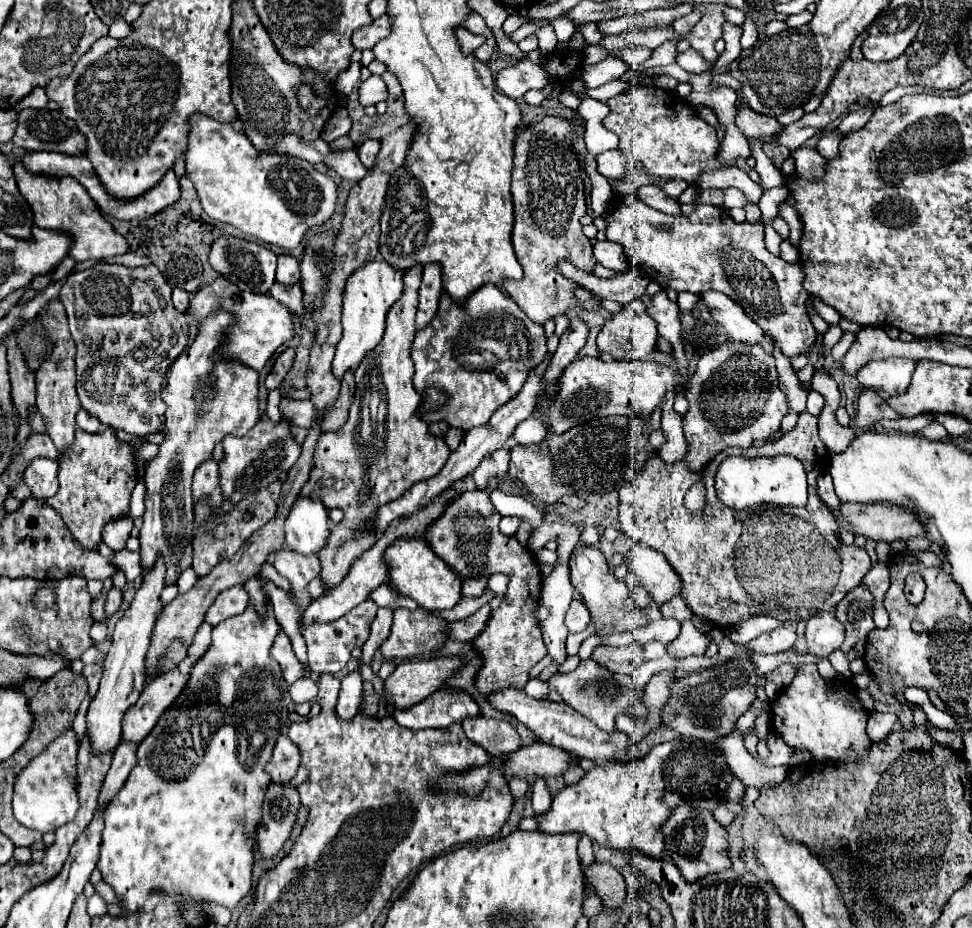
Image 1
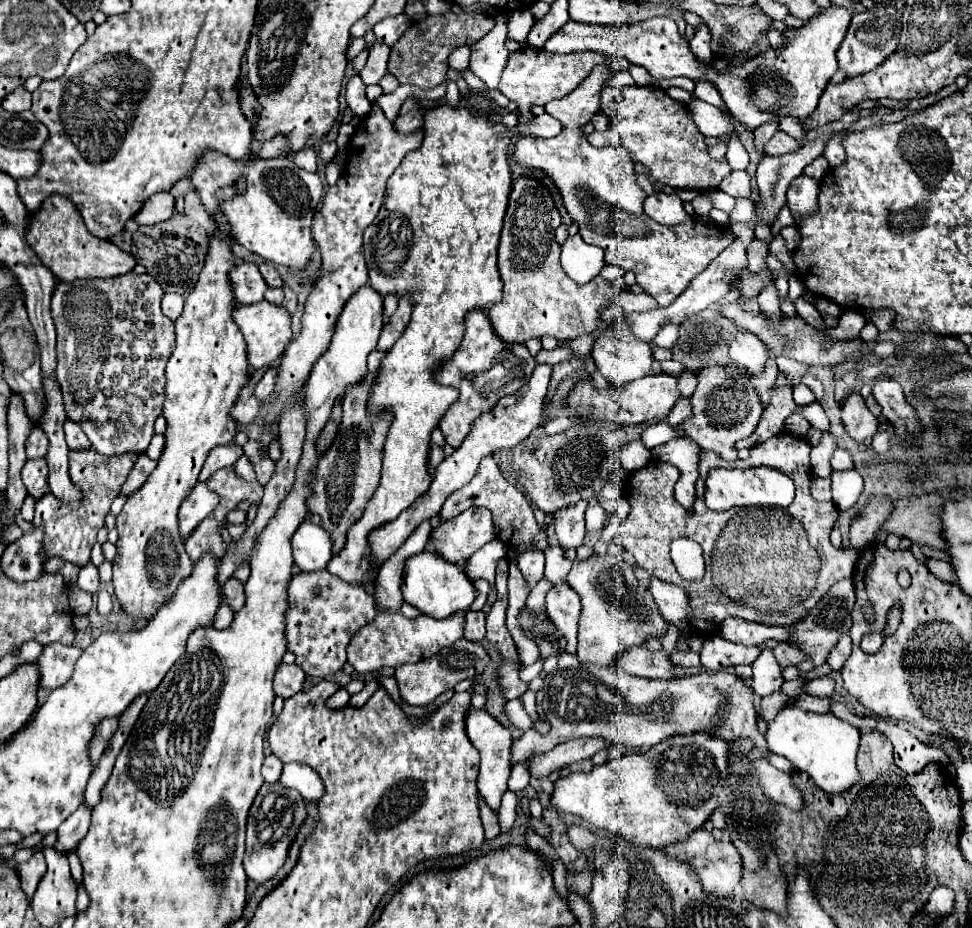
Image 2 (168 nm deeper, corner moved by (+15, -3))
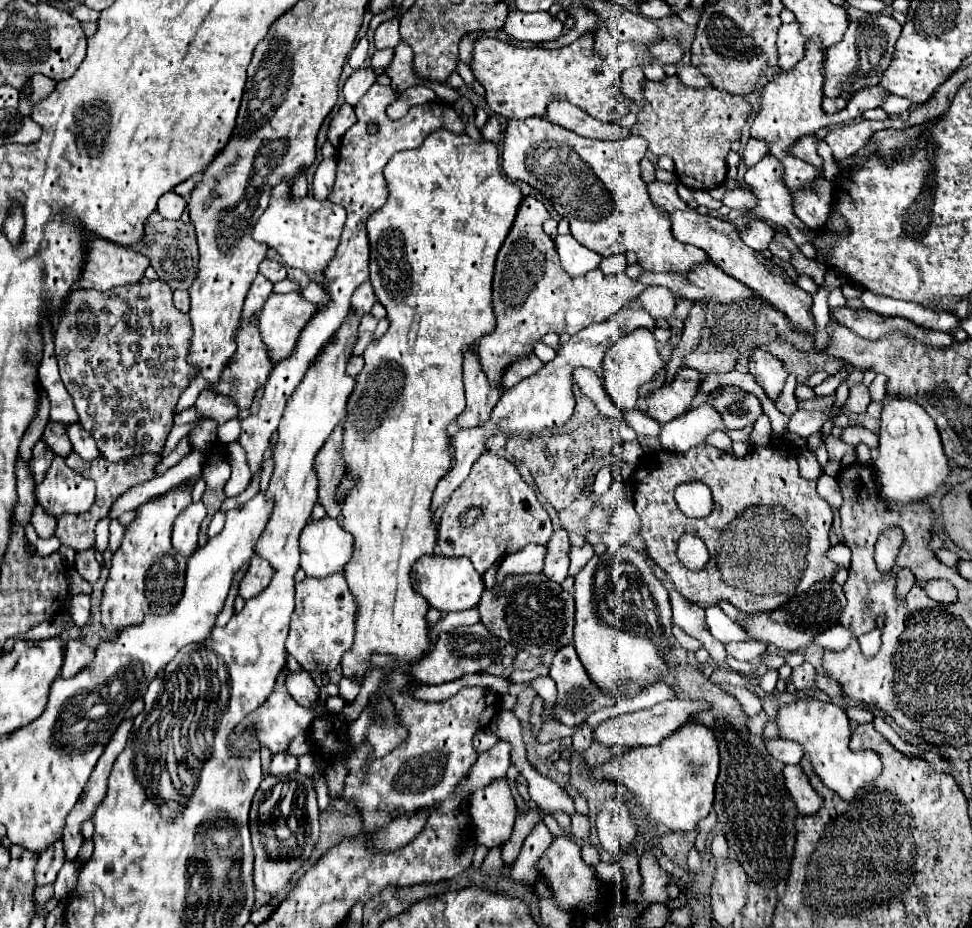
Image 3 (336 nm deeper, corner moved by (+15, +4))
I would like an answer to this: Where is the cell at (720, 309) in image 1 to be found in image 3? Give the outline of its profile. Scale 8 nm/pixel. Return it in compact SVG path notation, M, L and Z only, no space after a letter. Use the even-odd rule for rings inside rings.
M757 349L749 363L749 373L765 389L767 397L775 403L775 399L781 395L785 379L787 379L787 371L783 369L781 361L775 359L771 353Z

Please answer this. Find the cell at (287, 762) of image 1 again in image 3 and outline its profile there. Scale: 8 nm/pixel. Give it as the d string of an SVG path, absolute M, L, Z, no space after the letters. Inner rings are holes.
M285 751L285 753L273 755L269 773L273 773L273 775L287 775L287 773L295 773L297 767L299 767L299 759L293 757L293 755L289 755L289 753Z

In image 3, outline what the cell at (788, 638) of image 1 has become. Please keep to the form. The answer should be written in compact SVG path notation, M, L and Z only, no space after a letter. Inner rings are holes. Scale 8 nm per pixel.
M741 641L741 643L725 643L727 655L739 659L739 661L753 661L757 657L761 657L767 649L767 645L763 641Z

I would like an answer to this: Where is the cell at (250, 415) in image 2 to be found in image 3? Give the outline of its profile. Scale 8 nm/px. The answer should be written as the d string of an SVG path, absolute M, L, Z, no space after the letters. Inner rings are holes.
M201 391L201 395L195 401L195 409L197 409L199 417L209 417L209 419L217 421L219 425L237 417L237 411L239 411L237 405L233 405L233 401L229 401L229 397L213 393L213 391Z

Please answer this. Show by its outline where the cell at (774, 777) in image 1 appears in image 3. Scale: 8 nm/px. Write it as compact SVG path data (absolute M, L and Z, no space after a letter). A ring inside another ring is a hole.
M787 765L785 767L785 785L787 785L787 789L789 789L801 815L813 815L821 809L823 799L811 787L809 777L803 773L803 769L799 765Z

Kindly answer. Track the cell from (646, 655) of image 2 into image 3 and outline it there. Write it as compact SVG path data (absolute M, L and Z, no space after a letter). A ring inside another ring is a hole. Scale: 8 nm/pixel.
M679 665L677 669L671 669L667 683L685 699L705 699L715 705L715 713L701 713L697 717L701 723L713 725L719 741L721 767L715 785L713 811L717 813L725 839L731 851L737 855L737 861L743 865L747 877L761 887L783 887L793 861L795 819L799 815L785 787L785 765L767 751L761 735L753 735L747 729L747 713L743 711L741 703L703 677L697 667Z

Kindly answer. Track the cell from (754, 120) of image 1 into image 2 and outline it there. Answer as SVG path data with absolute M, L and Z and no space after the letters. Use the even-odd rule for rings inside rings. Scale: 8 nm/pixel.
M775 132L775 136L765 144L765 148L763 148L763 152L767 154L767 156L781 156L781 154L789 154L789 152L793 152L793 150L797 150L801 144L795 140L795 138L791 138L791 136L787 136L785 132Z

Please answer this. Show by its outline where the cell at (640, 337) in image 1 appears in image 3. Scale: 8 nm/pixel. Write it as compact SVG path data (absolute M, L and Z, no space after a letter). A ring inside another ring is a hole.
M637 329L629 335L625 335L613 349L605 353L603 359L603 371L605 371L605 391L611 395L613 403L623 411L631 411L637 407L639 399L639 387L653 381L655 375L663 369L663 361L657 351L657 343L653 339L653 333L649 329Z

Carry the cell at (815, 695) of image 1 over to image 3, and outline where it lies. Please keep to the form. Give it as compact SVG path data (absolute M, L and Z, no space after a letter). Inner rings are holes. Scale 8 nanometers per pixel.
M801 699L787 703L781 707L777 715L777 727L781 739L791 739L803 745L805 757L813 763L815 773L821 777L821 781L833 789L841 799L855 799L859 789L865 783L873 783L881 769L881 757L872 750L852 751L849 749L849 737L851 737L851 725L845 715L845 711L833 703L821 703L817 699Z

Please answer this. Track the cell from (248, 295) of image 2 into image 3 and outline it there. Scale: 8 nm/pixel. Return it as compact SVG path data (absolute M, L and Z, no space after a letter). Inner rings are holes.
M257 275L257 279L253 281L253 285L251 285L251 289L249 289L249 293L247 293L247 297L245 297L243 315L241 315L241 321L239 321L239 329L237 329L237 333L235 333L237 351L235 351L235 355L231 357L229 365L223 369L221 381L217 381L215 385L211 385L209 381L203 381L203 377L195 377L195 379L189 383L189 387L185 389L185 393L181 395L181 401L177 403L177 413L181 413L181 411L187 409L187 407L193 407L197 395L199 395L203 389L213 389L213 391L219 393L219 395L227 395L227 397L231 397L231 399L235 401L235 405L237 405L239 409L249 409L249 405L251 405L253 399L255 399L257 389L261 389L261 387L265 385L265 381L267 381L271 369L275 367L275 363L273 363L273 359L271 359L271 355L269 355L269 349L267 349L267 347L263 345L263 341L261 341L261 333L259 333L259 325L257 325L257 315L259 315L261 307L265 305L267 297L271 295L271 291L273 291L273 283L271 283L271 281L265 281L265 277Z

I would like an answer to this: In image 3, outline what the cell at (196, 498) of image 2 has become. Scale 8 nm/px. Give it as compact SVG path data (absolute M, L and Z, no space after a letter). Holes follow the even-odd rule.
M191 503L175 521L173 525L173 533L171 533L171 541L173 541L173 549L183 555L183 557L191 557L195 553L197 545L197 533L201 527L201 521L205 519L207 509L203 503Z

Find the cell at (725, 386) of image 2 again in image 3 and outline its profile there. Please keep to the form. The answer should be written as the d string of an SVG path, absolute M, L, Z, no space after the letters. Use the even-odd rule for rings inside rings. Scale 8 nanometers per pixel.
M727 393L715 399L715 409L723 417L727 429L743 429L757 421L763 415L763 407L753 393Z

